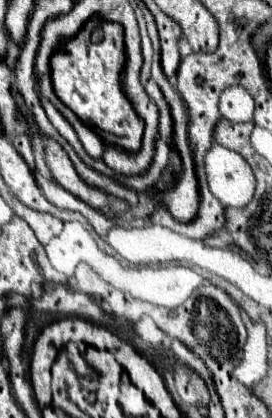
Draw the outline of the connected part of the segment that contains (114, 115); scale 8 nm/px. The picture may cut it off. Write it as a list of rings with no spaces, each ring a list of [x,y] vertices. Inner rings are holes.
[[[92,17],[78,35],[66,39],[66,43],[62,47],[58,47],[58,51],[52,57],[52,83],[54,83],[54,91],[58,95],[58,99],[70,107],[86,125],[90,125],[106,143],[110,145],[118,145],[126,151],[138,151],[142,145],[142,119],[136,115],[132,103],[128,101],[128,97],[124,95],[122,83],[120,83],[120,73],[124,67],[124,35],[122,35],[122,27],[118,23],[106,21],[102,17]],[[102,29],[104,31],[104,39],[100,43],[94,43],[90,39],[92,31]]]

